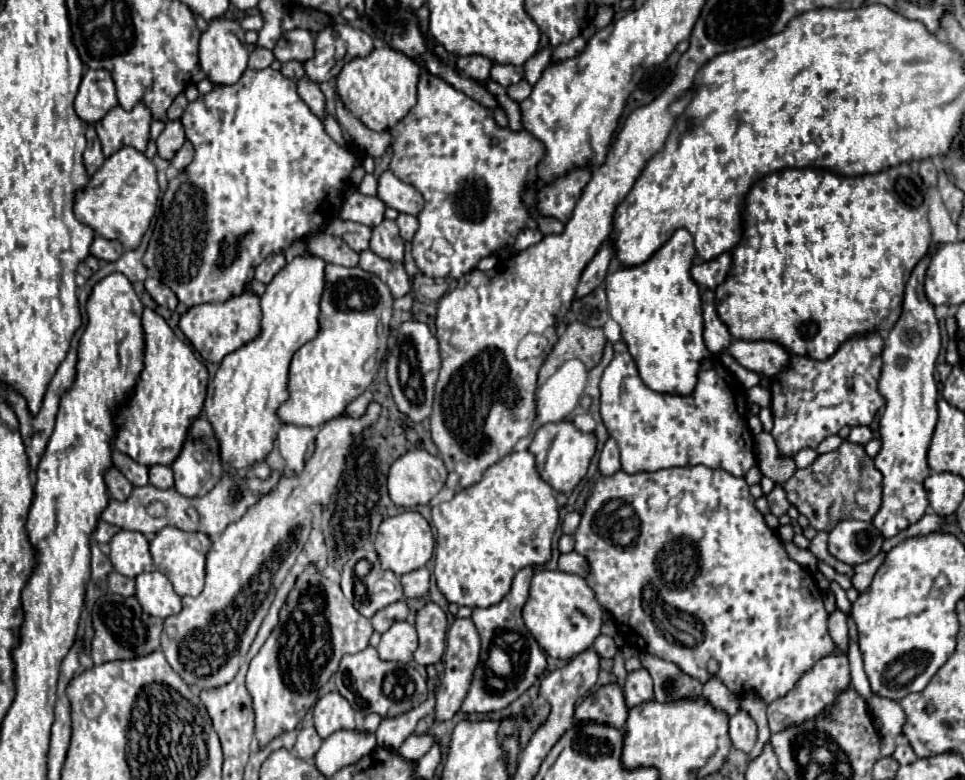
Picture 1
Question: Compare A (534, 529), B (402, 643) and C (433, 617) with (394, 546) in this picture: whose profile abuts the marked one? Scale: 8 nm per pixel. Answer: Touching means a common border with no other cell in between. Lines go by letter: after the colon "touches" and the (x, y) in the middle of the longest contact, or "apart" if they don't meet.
A: touches (435, 540)
B: apart
C: apart

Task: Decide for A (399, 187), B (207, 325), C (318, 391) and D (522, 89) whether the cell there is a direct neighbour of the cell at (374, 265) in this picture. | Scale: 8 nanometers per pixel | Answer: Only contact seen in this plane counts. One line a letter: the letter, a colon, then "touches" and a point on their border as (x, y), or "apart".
A: apart
B: apart
C: touches (380, 278)
D: apart

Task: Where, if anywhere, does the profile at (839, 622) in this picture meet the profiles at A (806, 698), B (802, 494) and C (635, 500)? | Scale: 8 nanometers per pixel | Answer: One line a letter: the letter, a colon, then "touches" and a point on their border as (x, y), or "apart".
A: touches (841, 651)
B: apart
C: touches (829, 632)

